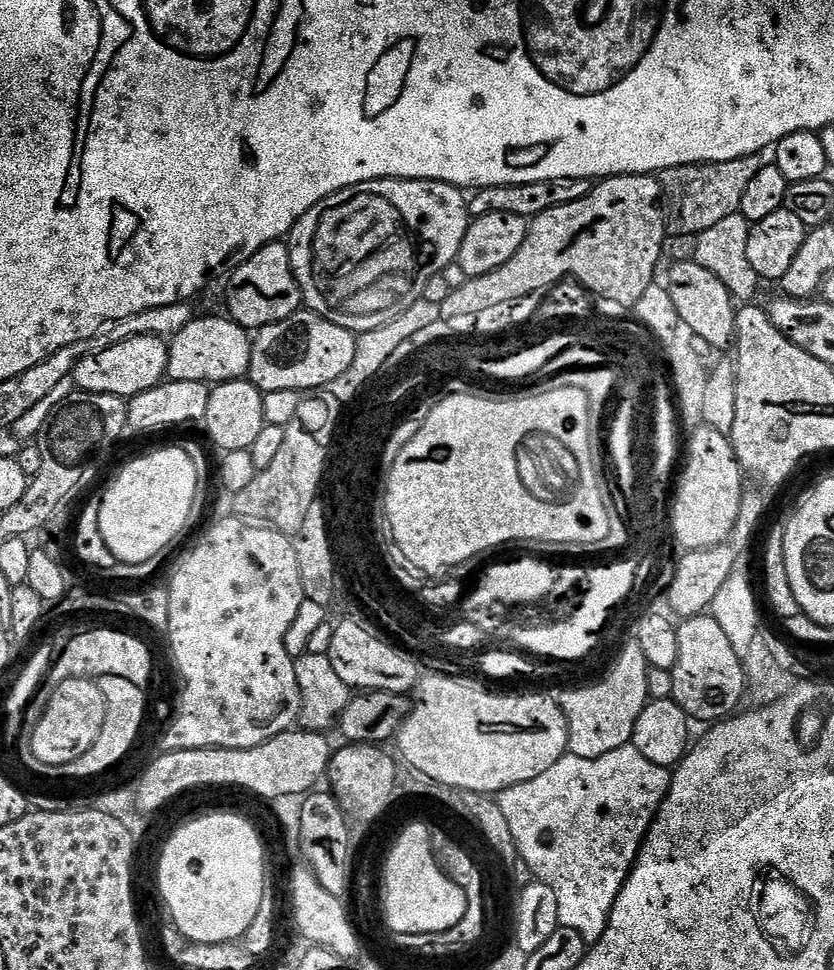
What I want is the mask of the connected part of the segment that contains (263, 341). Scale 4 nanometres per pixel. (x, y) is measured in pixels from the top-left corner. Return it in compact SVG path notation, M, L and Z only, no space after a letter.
M299 310L255 333L246 379L263 393L304 390L331 385L350 370L357 337L348 328L337 328L319 312Z

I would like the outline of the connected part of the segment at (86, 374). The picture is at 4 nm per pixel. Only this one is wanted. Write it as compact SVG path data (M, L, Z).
M131 334L125 340L101 350L97 356L88 356L76 368L76 380L86 392L110 394L131 398L157 388L168 375L169 341L163 336Z

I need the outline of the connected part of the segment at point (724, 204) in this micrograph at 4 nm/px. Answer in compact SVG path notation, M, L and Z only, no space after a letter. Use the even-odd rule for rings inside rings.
M746 156L743 160L731 160L721 164L687 164L659 173L663 199L666 204L668 200L674 211L680 212L679 231L699 234L735 213L749 182L761 171L762 164L758 161L756 156Z

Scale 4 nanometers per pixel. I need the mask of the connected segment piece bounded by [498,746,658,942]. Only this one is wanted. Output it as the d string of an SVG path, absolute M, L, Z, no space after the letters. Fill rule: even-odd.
M625 746L593 760L565 754L550 766L550 770L499 793L498 801L510 826L519 859L533 872L537 881L554 890L559 923L580 932L585 941L600 939L606 924L593 919L601 916L607 921L626 878L636 865L636 855L644 843L654 808L654 800L652 804L652 796L648 793L648 776L657 775L657 772L656 765L642 758L636 748Z

